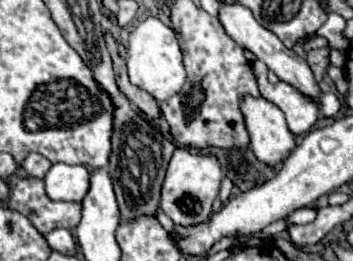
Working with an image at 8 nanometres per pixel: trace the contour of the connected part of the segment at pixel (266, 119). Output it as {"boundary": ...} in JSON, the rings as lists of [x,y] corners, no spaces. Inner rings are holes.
{"boundary":[[[245,96],[241,102],[245,126],[251,136],[251,150],[259,162],[275,166],[295,148],[295,136],[287,130],[283,112],[265,98]]]}

